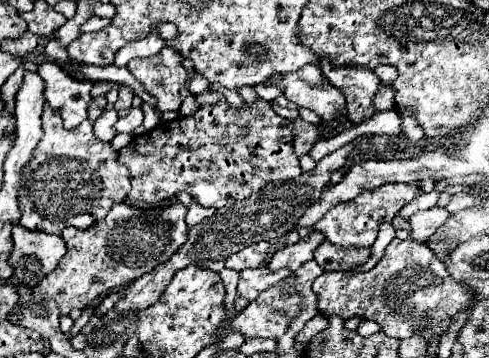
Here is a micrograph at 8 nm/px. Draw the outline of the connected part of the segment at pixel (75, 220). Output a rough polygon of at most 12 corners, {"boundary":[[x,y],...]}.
{"boundary":[[106,96],[44,136],[22,168],[22,226],[86,230],[126,200],[132,174],[94,136]]}

